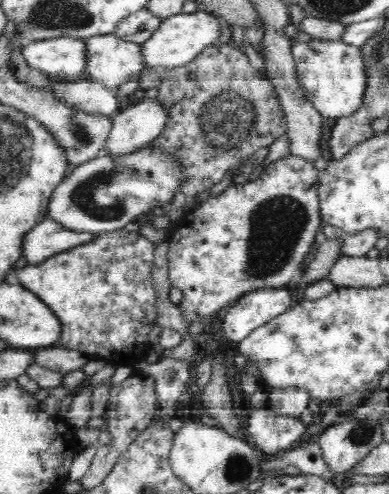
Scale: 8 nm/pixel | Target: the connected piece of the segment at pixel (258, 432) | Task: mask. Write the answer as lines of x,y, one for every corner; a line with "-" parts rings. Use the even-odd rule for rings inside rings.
256,410
250,412
245,432
263,453
277,455
290,450
306,434
306,426
296,418
274,414
273,410

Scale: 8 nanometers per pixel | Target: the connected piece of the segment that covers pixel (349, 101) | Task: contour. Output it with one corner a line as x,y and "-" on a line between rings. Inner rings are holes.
312,39
291,43
291,53
297,64
297,77
304,96
324,118
350,116
362,106
367,90
367,71
362,49
358,45
336,40

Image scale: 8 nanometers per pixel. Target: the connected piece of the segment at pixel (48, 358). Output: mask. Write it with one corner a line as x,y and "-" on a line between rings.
60,346
37,348
34,350
33,363
39,364
52,372
67,373
83,368
88,357
77,350

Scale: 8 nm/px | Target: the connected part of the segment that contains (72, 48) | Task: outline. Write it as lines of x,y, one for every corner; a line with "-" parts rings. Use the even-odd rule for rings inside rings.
56,36
48,40
24,43
22,56
30,68
36,68
62,82
81,80
87,70
87,38
72,36

